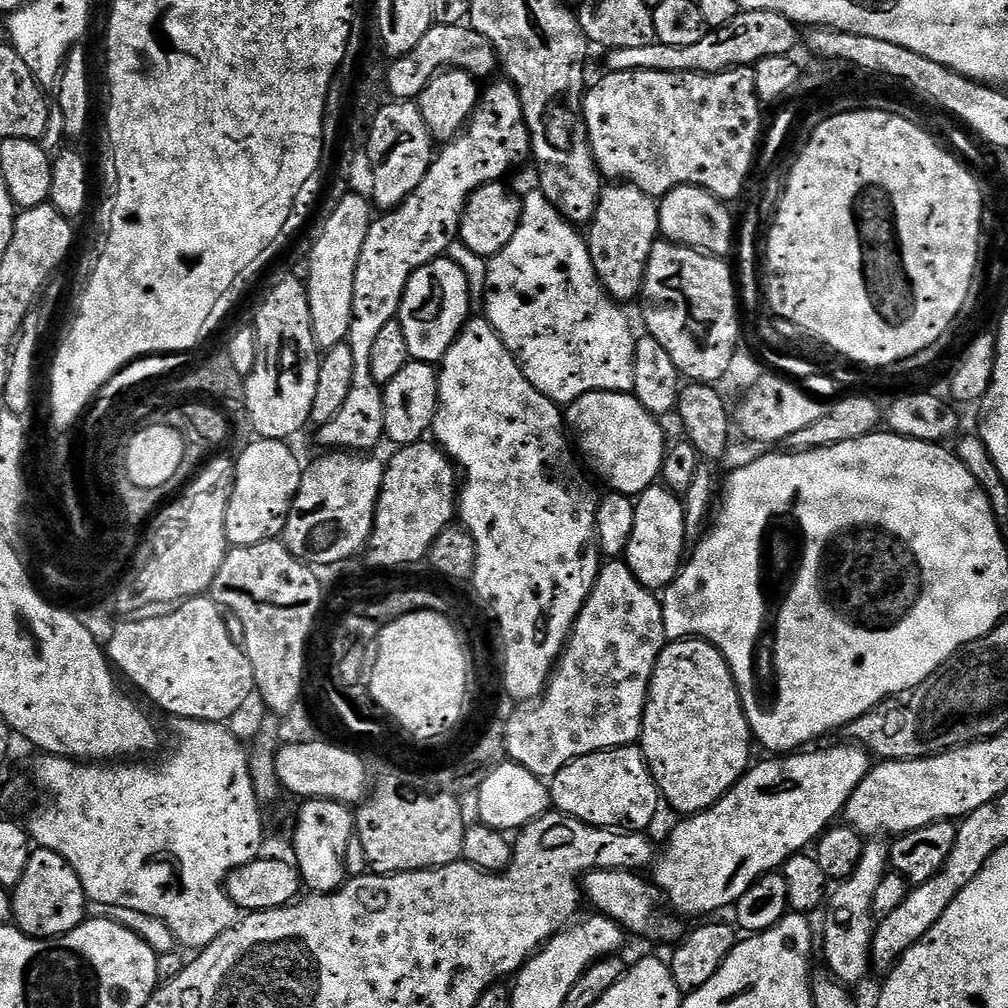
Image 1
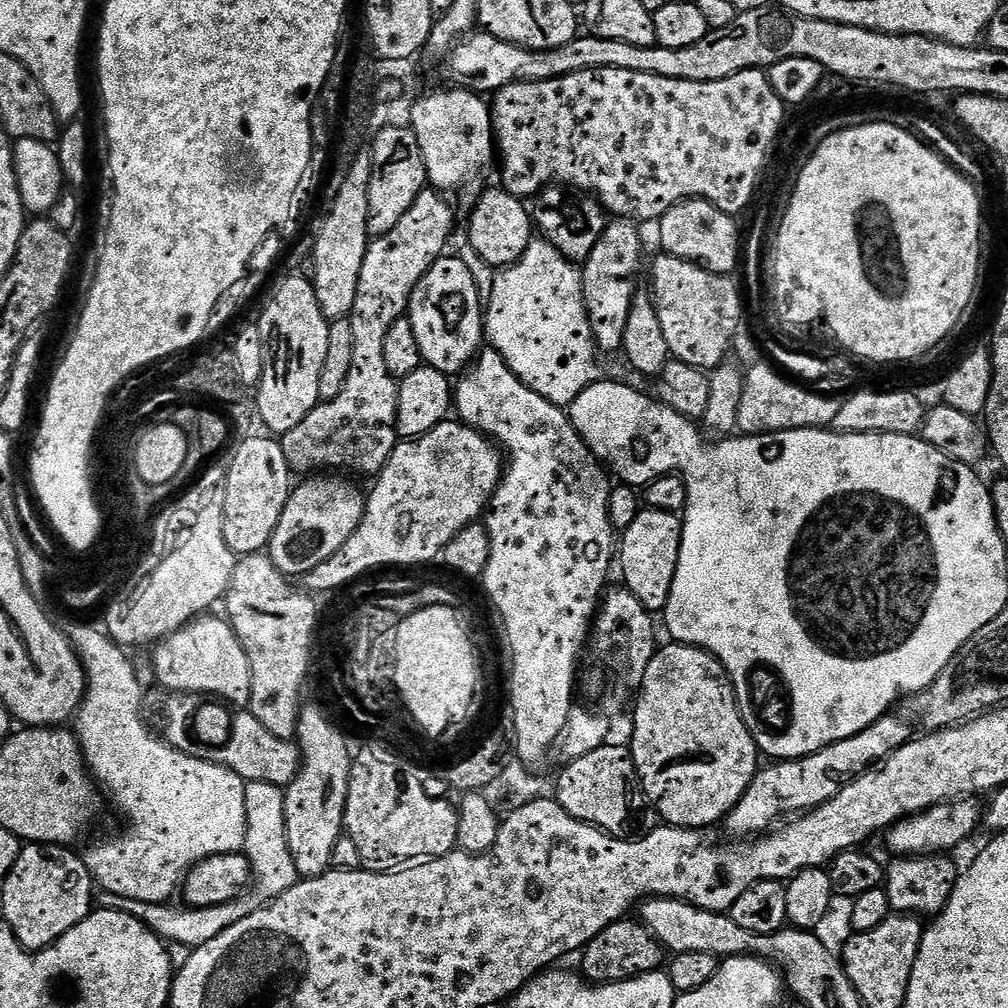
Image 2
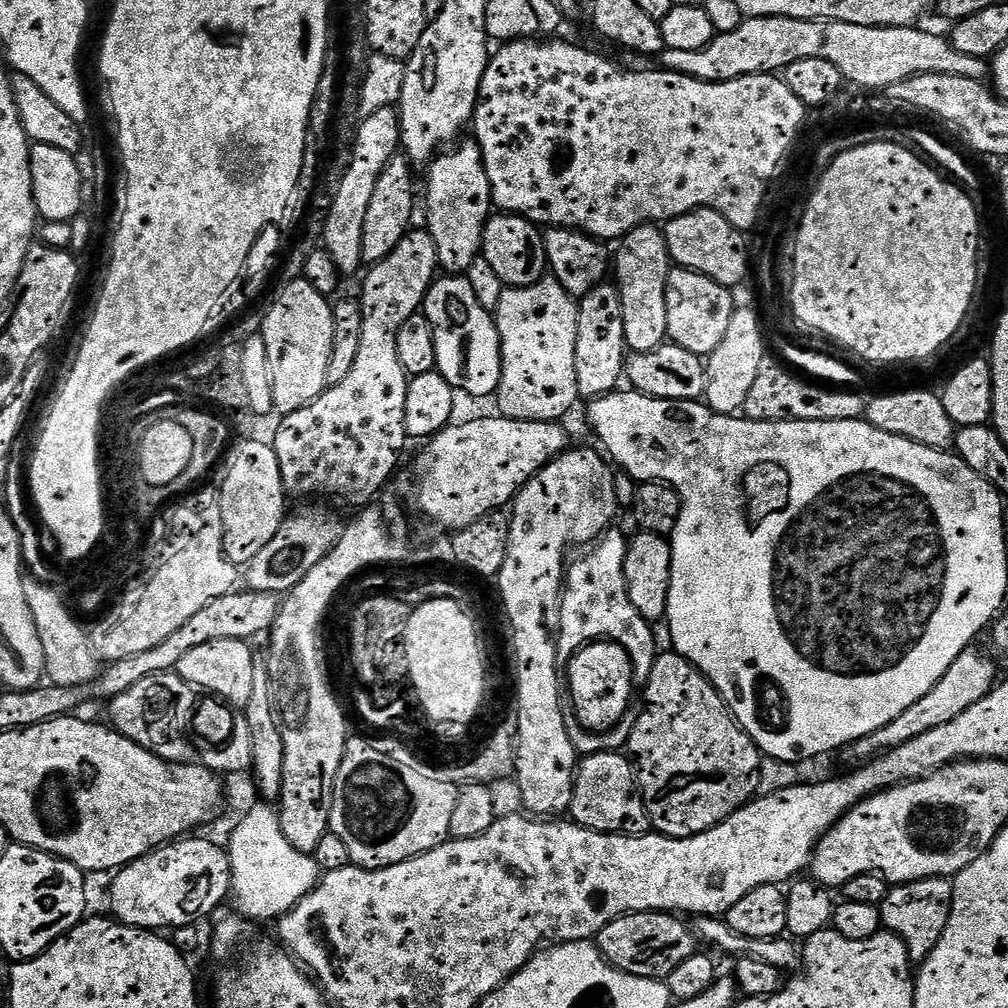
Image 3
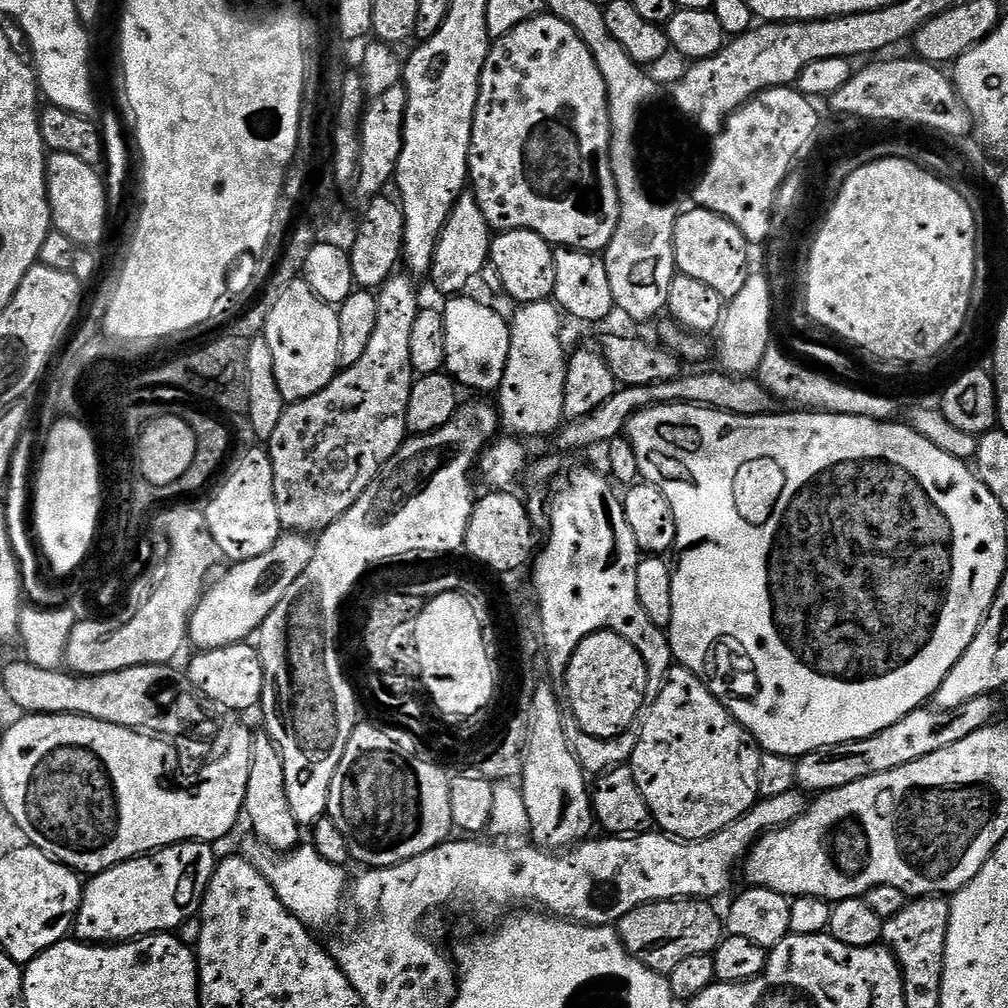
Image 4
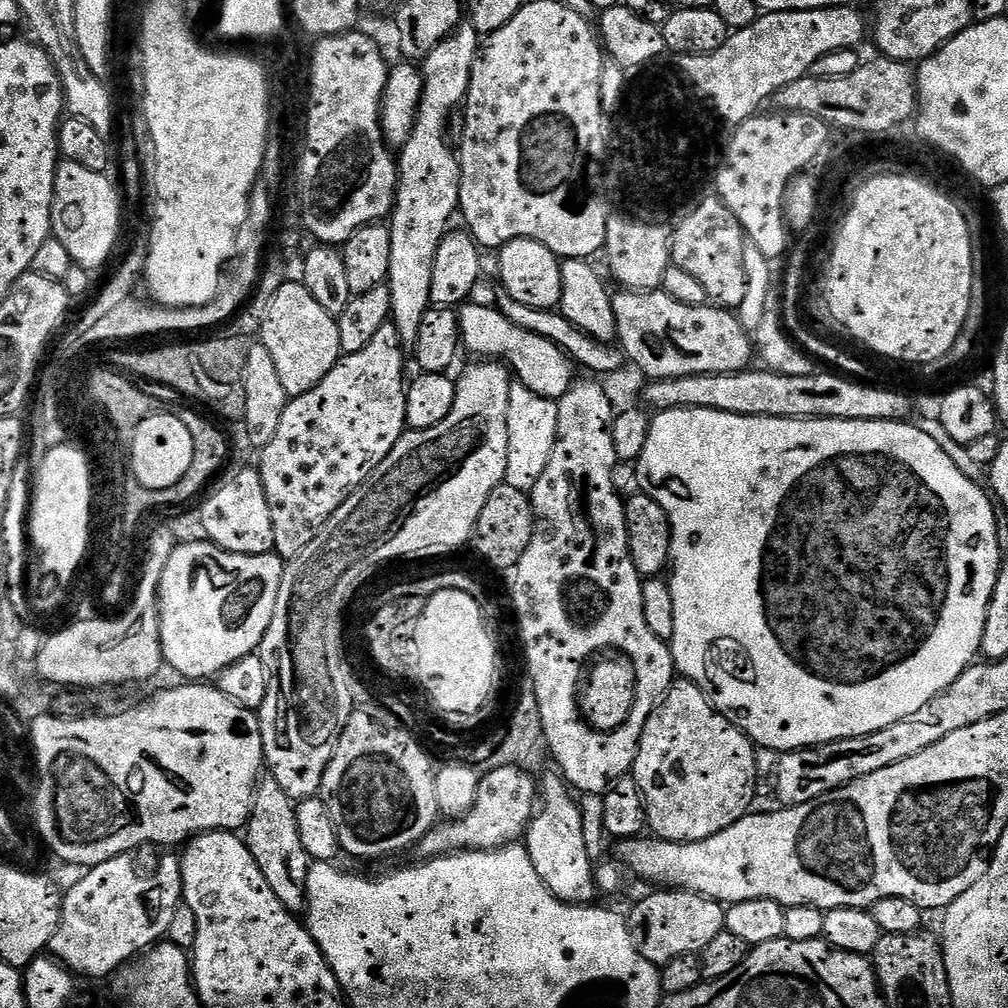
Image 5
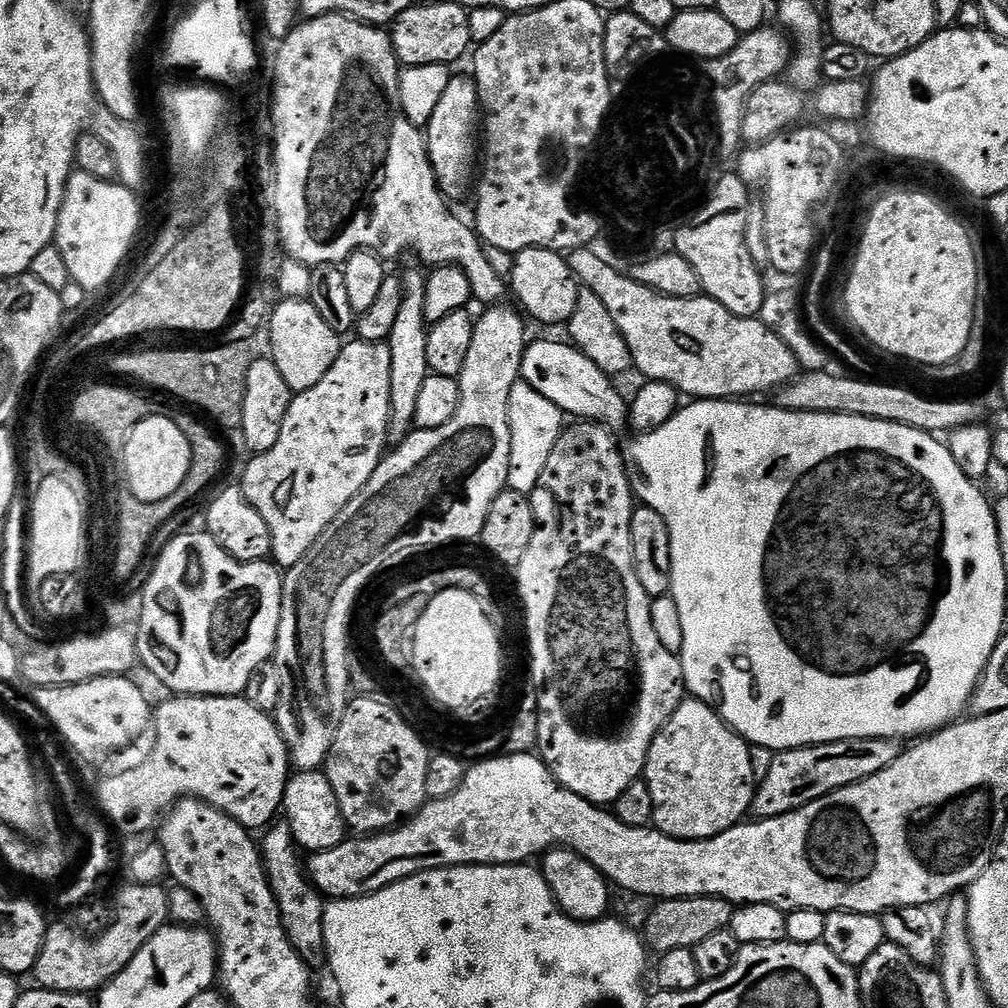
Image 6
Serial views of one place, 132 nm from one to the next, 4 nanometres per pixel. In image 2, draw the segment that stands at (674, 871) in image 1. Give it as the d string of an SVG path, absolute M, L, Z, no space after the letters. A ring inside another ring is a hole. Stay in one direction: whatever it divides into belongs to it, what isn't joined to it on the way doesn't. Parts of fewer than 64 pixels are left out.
M885 714L866 726L866 730L850 738L842 738L801 760L781 760L769 763L772 764L769 768L761 767L746 794L742 794L740 801L726 817L726 825L736 835L733 837L748 838L753 834L767 833L777 823L775 820L787 812L803 814L812 811L822 802L834 798L845 778L858 776L879 765L891 752L907 744L914 736L911 726L902 717L892 715Z

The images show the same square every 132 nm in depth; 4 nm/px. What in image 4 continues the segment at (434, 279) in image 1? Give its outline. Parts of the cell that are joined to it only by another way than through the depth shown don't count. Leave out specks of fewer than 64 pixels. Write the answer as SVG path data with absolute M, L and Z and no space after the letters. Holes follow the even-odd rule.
M457 294L443 305L446 322L446 362L447 375L457 385L473 388L476 392L495 393L504 377L504 367L510 354L510 324L492 308L471 300L468 294Z

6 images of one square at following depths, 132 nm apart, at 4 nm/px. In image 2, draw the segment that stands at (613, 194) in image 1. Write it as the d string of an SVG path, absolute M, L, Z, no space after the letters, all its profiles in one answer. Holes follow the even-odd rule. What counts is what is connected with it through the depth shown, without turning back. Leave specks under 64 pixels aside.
M616 218L609 223L604 236L590 252L590 258L583 261L584 301L588 315L587 329L596 339L596 347L601 353L619 353L624 347L626 322L630 322L632 299L636 297L638 285L636 275L644 260L644 240L635 223Z

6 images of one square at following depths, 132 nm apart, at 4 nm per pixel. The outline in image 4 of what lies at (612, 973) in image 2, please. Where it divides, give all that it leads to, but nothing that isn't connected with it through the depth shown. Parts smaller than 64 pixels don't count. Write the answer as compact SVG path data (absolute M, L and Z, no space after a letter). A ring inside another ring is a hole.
M659 900L643 904L630 910L630 914L626 914L618 922L620 941L624 943L628 955L642 962L650 970L667 974L686 958L694 958L694 954L711 954L720 945L726 935L726 924L721 913L720 916L716 913L714 905L715 903L706 900Z

